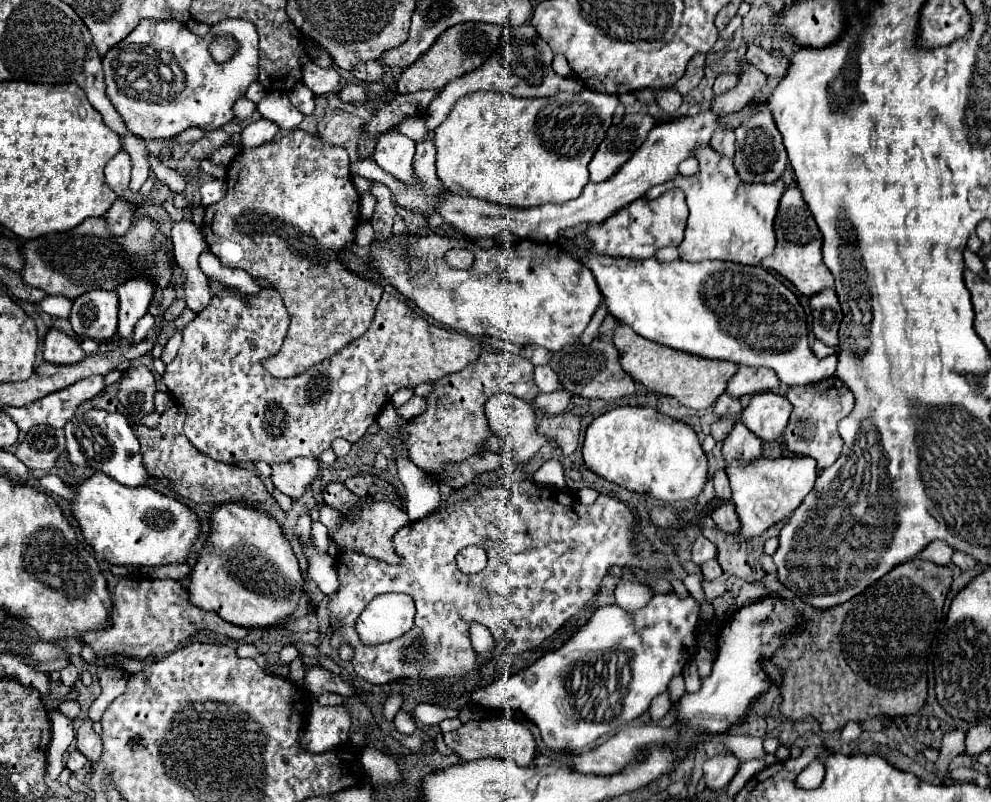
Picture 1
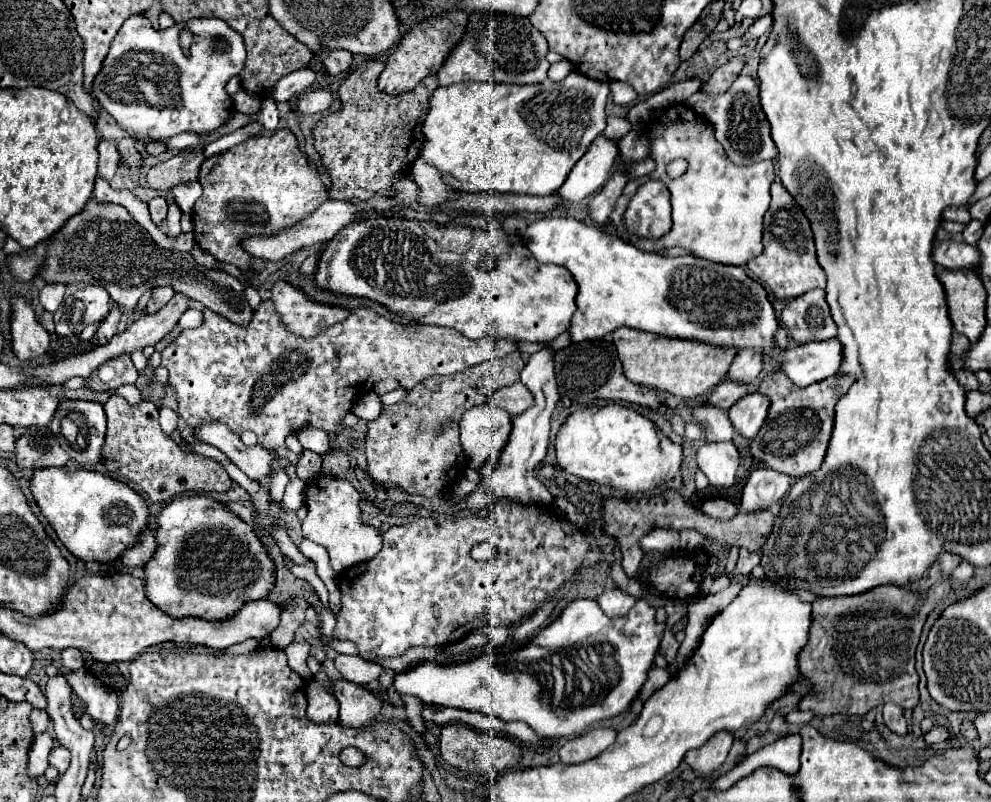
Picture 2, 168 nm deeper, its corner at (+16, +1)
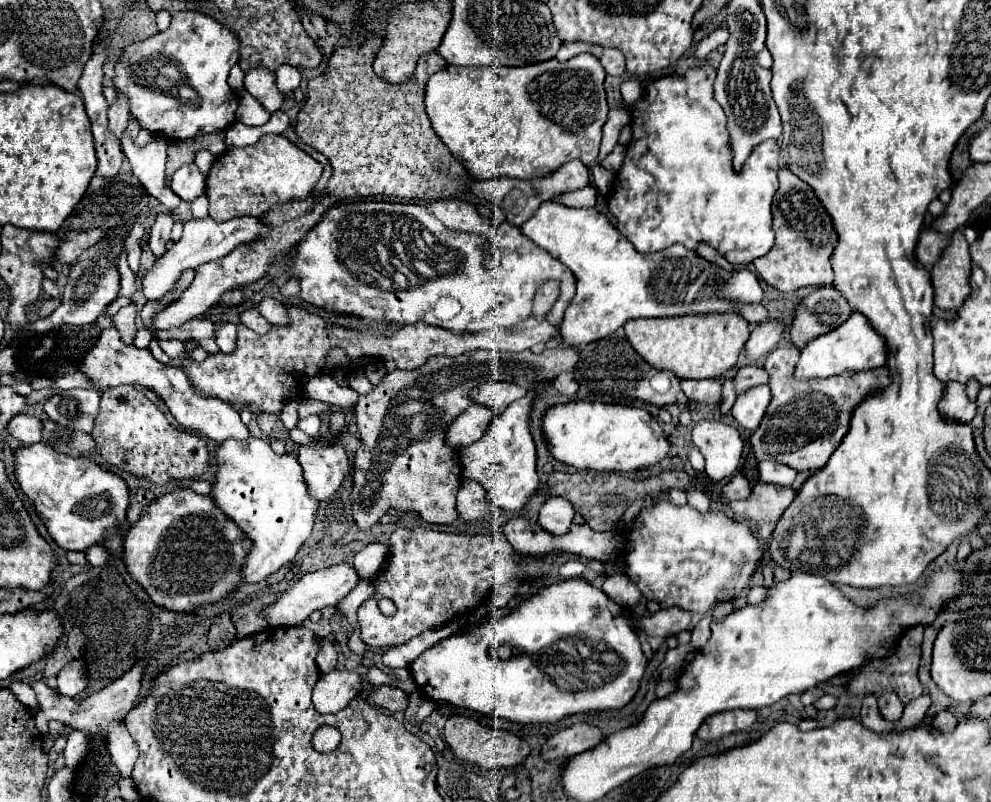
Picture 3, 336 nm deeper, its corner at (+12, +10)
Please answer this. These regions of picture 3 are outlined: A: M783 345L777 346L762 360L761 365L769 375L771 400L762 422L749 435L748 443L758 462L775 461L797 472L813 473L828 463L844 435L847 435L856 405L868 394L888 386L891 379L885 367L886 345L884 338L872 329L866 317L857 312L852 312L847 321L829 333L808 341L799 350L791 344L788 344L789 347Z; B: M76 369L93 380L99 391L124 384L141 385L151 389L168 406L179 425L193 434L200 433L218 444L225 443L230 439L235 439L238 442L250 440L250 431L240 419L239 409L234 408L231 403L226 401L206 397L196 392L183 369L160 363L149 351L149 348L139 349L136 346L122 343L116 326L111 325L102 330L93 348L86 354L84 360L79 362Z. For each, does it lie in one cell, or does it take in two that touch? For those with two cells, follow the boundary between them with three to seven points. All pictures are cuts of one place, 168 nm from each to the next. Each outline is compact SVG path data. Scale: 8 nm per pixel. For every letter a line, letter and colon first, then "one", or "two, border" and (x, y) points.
A: two, border (799, 350), (792, 374), (796, 380), (831, 376), (848, 369), (862, 370), (884, 366)
B: one

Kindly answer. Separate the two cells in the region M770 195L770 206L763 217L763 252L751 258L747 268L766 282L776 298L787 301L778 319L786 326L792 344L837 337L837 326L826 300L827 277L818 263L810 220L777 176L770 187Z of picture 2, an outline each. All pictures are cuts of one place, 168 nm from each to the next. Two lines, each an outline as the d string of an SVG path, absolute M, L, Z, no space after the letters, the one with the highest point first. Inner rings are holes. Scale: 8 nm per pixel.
M775 177L770 187L770 206L763 217L763 252L751 258L747 268L756 278L766 282L776 298L789 301L815 288L826 289L827 277L817 259L810 220L803 208Z
M815 288L787 301L781 313L778 319L786 326L792 344L802 345L837 337L838 330L825 289Z

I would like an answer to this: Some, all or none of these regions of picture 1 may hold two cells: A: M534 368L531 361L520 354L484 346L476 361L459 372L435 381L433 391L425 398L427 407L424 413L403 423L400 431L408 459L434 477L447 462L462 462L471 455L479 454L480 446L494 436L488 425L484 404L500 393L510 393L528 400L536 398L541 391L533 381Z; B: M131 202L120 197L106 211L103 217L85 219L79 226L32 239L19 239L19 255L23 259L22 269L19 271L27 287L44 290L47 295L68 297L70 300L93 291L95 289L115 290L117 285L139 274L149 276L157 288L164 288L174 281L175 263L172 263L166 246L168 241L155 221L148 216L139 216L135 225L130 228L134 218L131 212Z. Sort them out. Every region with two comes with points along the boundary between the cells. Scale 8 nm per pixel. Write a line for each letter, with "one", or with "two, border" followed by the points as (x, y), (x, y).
A: one
B: two, border (103, 217), (106, 228), (114, 236), (121, 236), (129, 227)

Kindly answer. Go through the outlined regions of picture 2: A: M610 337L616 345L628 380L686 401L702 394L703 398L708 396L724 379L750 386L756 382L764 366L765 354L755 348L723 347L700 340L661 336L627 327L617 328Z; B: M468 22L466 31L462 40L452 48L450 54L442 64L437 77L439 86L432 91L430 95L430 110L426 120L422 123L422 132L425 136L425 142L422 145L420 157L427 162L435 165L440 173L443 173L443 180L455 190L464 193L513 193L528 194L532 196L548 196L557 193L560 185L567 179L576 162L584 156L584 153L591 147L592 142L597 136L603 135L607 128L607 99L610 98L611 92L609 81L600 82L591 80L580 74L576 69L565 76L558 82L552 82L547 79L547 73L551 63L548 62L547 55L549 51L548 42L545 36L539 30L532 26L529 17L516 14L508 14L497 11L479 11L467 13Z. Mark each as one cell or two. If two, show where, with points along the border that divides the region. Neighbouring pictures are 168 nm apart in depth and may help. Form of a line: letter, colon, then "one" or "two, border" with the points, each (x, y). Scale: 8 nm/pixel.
A: two, border (739, 349), (727, 369), (727, 378)
B: two, border (546, 79), (540, 83), (523, 84), (469, 80), (439, 86)

